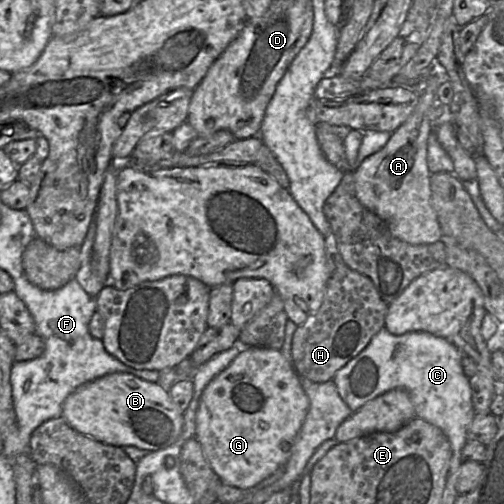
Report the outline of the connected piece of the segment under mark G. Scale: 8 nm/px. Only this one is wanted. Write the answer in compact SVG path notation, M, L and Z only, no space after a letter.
M242 347L232 363L203 390L195 438L222 483L248 490L286 465L309 407L300 376L280 350Z

